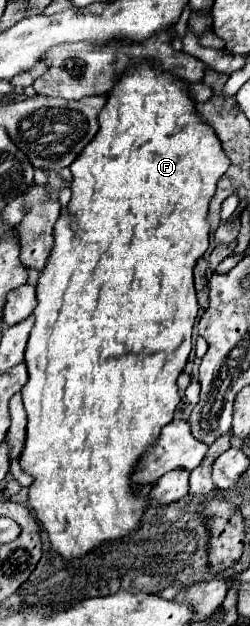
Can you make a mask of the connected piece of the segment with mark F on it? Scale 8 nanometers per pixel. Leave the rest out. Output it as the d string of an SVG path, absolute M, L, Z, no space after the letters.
M141 62L129 66L125 74L121 74L119 82L115 82L115 86L109 90L107 102L99 112L99 132L69 166L73 174L73 196L69 200L69 206L55 222L55 248L49 256L47 270L41 272L37 282L37 320L25 350L29 382L23 388L23 404L29 416L29 424L25 450L19 460L21 468L35 478L35 482L29 486L29 502L49 534L53 550L59 552L63 558L79 558L109 538L125 536L141 520L141 512L145 510L145 502L149 500L151 488L147 488L145 492L141 490L139 494L139 490L135 490L133 482L129 480L139 458L153 446L161 428L173 420L175 408L181 402L177 394L177 378L183 372L191 352L191 330L199 310L193 286L193 268L209 248L209 200L217 190L217 180L225 174L229 164L231 162L225 156L215 130L205 124L205 120L197 114L195 100L189 94L189 84L177 78L175 74L163 72L155 62Z

